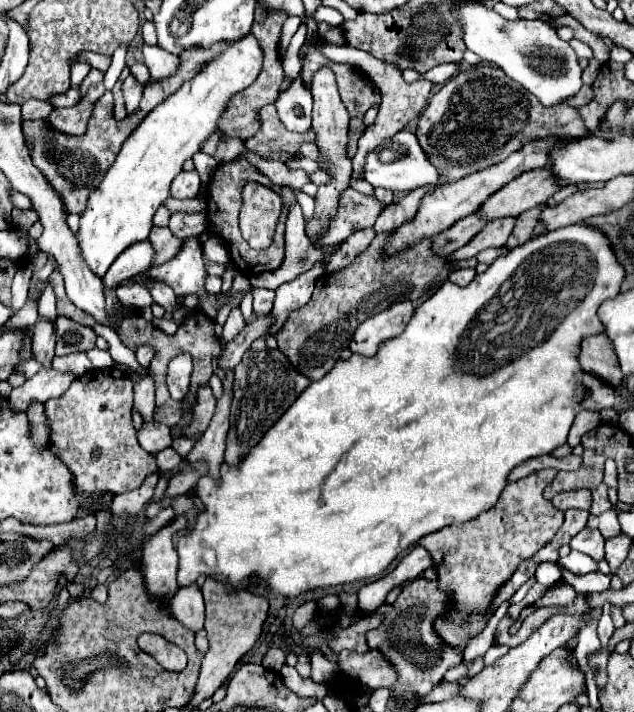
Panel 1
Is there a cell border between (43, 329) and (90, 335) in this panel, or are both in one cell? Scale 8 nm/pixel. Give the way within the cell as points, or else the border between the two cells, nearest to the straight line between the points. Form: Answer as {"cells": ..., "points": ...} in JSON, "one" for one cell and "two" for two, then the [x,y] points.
{"cells":"two","points":[[56,323],[56,356]]}

